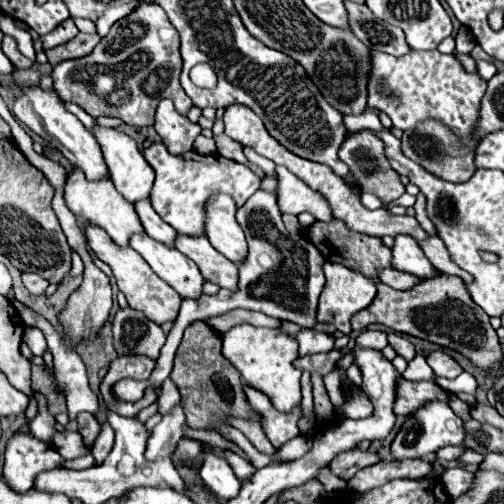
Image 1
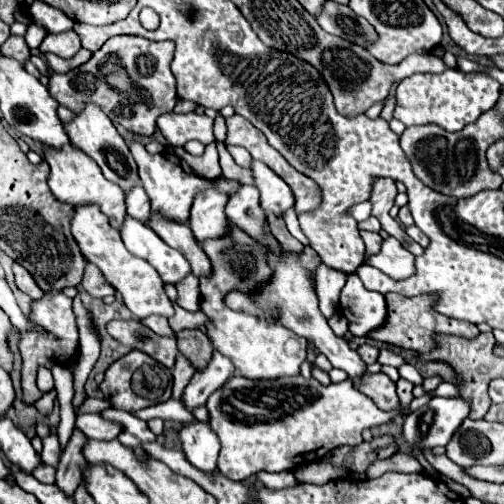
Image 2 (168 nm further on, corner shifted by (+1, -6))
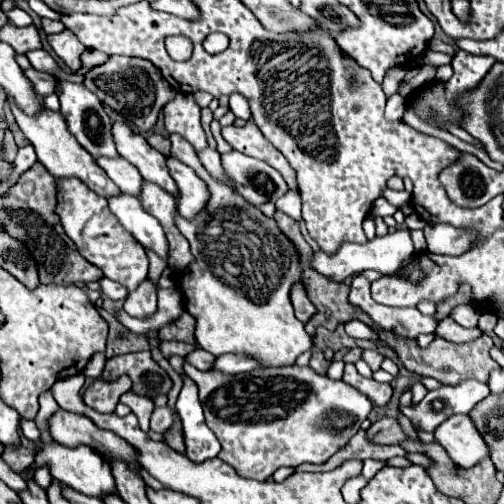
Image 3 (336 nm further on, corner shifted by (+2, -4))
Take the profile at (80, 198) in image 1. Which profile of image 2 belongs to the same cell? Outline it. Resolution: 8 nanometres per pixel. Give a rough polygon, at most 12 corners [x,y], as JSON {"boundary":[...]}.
{"boundary":[[73,144],[45,148],[49,188],[73,206],[101,206],[115,228],[125,194]]}

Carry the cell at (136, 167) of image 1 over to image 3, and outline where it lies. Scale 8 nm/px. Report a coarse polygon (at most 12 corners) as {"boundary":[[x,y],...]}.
{"boundary":[[82,84],[56,96],[70,134],[94,156],[120,156],[112,120]]}

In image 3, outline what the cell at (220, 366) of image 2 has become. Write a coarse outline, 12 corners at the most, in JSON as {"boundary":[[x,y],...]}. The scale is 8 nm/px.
{"boundary":[[222,354],[212,370],[240,374],[256,368],[244,354]]}

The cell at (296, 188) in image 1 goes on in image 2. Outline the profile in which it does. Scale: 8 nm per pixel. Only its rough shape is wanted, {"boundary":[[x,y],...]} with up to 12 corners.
{"boundary":[[251,160],[261,208],[281,216],[293,192],[267,164]]}

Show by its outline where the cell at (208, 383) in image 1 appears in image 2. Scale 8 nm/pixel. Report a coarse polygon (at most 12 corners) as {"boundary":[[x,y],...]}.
{"boundary":[[201,330],[175,334],[179,352],[197,370],[207,366],[213,346]]}

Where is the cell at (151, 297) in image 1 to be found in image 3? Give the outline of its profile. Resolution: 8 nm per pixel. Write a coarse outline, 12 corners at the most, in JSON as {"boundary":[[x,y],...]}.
{"boundary":[[78,178],[58,182],[56,214],[78,252],[134,292],[142,244]]}

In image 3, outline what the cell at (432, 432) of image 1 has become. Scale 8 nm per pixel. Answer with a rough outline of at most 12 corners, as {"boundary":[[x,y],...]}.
{"boundary":[[478,380],[442,386],[404,414],[434,432],[452,414],[468,414],[490,394]]}

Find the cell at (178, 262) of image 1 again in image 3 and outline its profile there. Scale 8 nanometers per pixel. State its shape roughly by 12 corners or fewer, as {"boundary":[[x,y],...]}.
{"boundary":[[108,198],[110,212],[148,250],[168,260],[168,240],[138,198]]}

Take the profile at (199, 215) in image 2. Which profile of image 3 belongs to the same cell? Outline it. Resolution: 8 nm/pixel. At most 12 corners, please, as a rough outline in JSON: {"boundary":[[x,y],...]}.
{"boundary":[[174,156],[168,168],[180,188],[178,212],[194,220],[208,204],[208,186]]}

